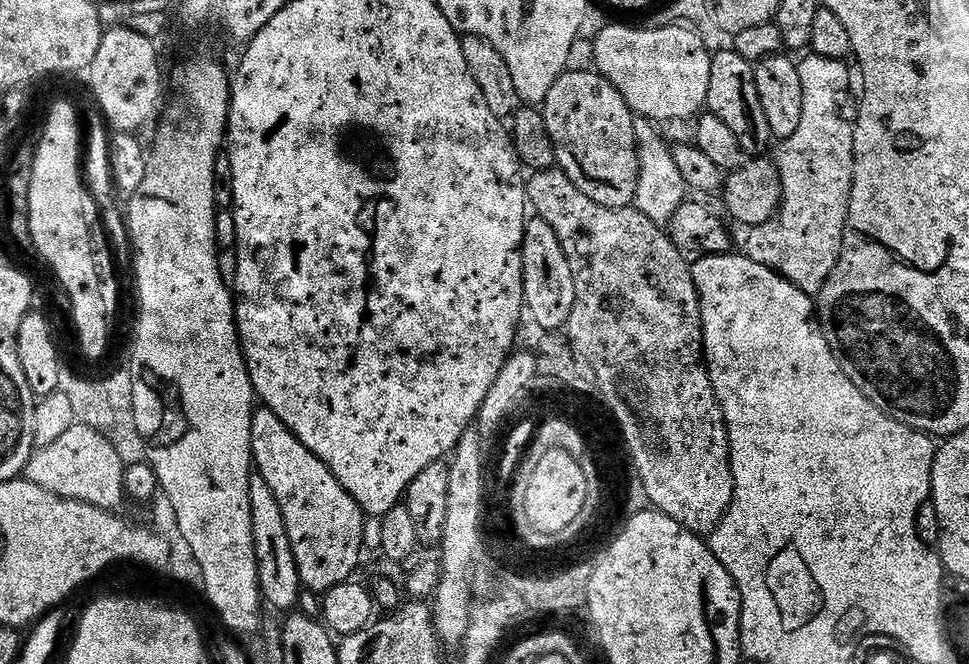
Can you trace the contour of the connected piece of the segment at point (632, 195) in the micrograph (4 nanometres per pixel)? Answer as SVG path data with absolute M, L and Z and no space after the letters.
M595 70L589 72L565 71L554 82L550 94L544 99L542 113L545 120L545 130L549 134L553 150L556 151L556 164L559 171L564 172L598 206L607 208L626 208L635 201L640 177L640 159L634 138L634 113L627 102L618 94L605 76Z

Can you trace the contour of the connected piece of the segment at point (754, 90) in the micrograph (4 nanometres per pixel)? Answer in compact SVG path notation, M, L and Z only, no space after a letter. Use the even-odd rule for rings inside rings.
M736 51L716 52L712 57L712 71L719 74L713 79L708 91L707 111L714 113L734 133L734 138L742 146L745 154L764 154L768 143L774 140L770 130L770 122L766 122L766 110L762 110L762 102L758 98L758 86L756 77L752 71L754 64L744 57L740 57ZM720 72L724 72L720 76Z

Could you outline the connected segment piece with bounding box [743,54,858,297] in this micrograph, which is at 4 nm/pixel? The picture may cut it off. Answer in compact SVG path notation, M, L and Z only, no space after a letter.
M808 54L803 61L799 61L800 77L802 78L802 118L798 122L798 130L794 130L792 136L783 141L784 149L780 152L780 157L775 157L774 163L780 171L780 208L779 211L765 224L755 225L752 232L745 242L743 251L754 262L774 270L779 276L784 276L798 290L802 290L806 295L815 297L824 289L824 282L828 280L836 264L840 261L840 251L844 248L846 239L846 229L848 226L848 203L852 193L852 183L854 182L854 134L856 133L856 114L858 111L858 100L854 95L852 97L852 72L848 69L849 65L843 60L834 58L822 58L815 54Z

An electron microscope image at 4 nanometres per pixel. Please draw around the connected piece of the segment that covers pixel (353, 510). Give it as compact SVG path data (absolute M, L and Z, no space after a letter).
M261 407L252 418L252 459L254 461L255 471L266 482L266 486L270 486L270 490L274 494L274 498L278 498L278 506L282 510L282 518L286 522L286 534L290 534L290 542L294 550L294 558L298 566L298 574L300 575L300 583L305 589L308 588L317 594L323 594L331 590L339 584L347 584L353 579L352 576L356 572L356 567L360 564L360 551L364 548L364 520L366 514L358 506L358 502L354 502L354 498L350 498L350 494L338 482L338 478L334 478L334 474L327 468L321 460L319 460L309 448L297 438L297 436L288 429L280 419L271 412L269 408Z

